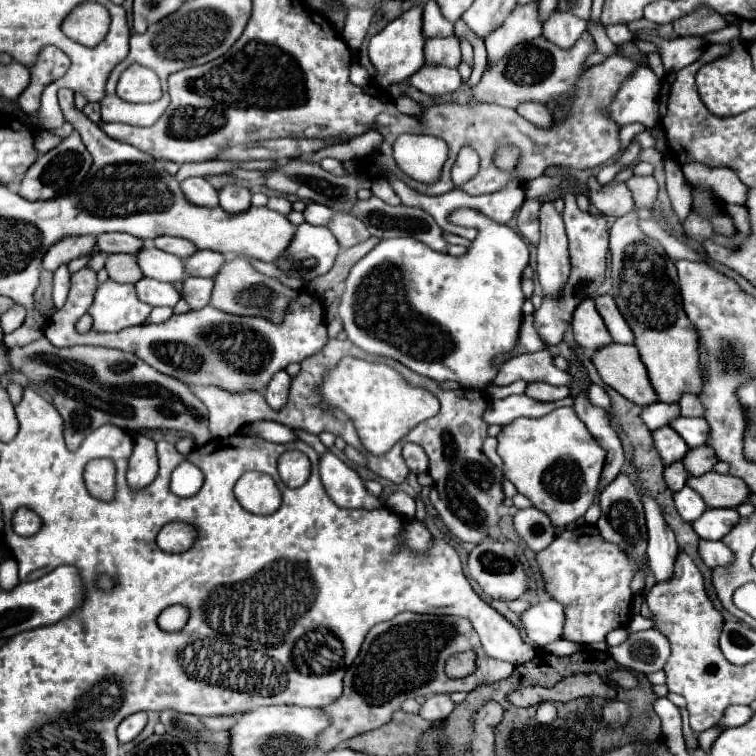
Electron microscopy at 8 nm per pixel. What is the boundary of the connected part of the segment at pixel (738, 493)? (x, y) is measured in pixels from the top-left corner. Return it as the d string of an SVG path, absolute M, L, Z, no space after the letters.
M709 471L701 477L689 477L687 485L701 495L707 507L737 507L747 501L749 489L743 479Z

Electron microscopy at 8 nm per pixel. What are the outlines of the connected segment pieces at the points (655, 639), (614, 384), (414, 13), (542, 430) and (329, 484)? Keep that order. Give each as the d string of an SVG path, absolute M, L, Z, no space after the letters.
M655 629L631 633L619 647L609 647L611 657L625 669L649 674L663 669L669 657L669 641Z
M609 343L607 347L597 349L591 355L591 361L599 371L603 383L621 393L625 399L633 401L639 407L657 401L657 395L651 389L647 377L647 369L633 345Z
M415 5L415 7L411 7L411 11L405 11L403 15L399 15L399 19L393 19L381 33L371 37L369 57L377 69L375 83L379 87L385 89L393 83L407 81L407 77L411 77L425 63L425 51L423 51L425 35L423 35L421 15L423 15L423 5Z
M559 407L537 419L517 419L497 435L497 453L503 459L503 475L525 495L535 509L543 511L555 527L575 523L593 503L601 477L605 451L575 415L573 407Z
M325 453L321 457L321 481L329 497L345 509L377 509L381 501L373 497L367 489L363 479L347 467L337 455Z

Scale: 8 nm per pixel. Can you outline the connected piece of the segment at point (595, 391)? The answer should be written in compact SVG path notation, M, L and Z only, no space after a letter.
M591 385L587 395L589 395L589 399L591 399L591 403L593 403L593 405L597 405L597 407L603 407L605 411L611 411L609 395L605 393L605 389L603 389L603 387L599 387L599 385Z

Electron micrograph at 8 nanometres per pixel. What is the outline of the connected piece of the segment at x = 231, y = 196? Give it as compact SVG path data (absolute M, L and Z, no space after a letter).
M225 185L219 191L219 205L227 213L241 213L251 207L251 193L247 187L241 185Z

